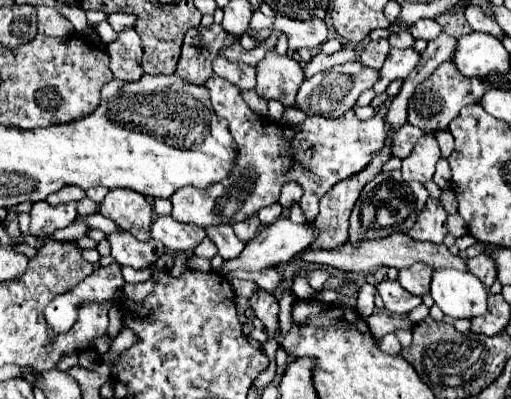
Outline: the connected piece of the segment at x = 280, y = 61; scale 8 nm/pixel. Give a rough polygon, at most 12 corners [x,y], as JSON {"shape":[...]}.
{"shape":[[268,53],[256,65],[256,93],[295,106],[304,69]]}

